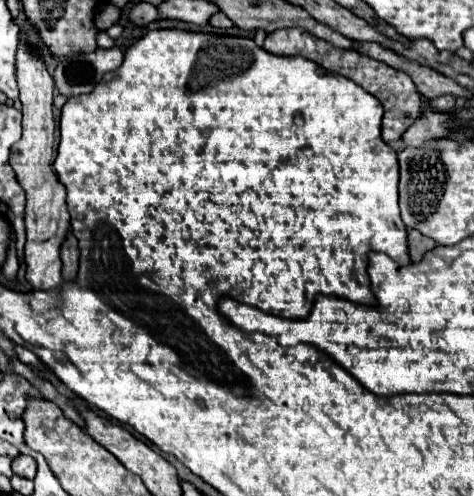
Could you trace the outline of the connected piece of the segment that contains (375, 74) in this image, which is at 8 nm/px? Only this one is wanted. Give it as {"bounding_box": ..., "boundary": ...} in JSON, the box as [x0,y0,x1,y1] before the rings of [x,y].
{"bounding_box":[264,28,420,142],"boundary":[[[282,28],[276,30],[272,34],[266,36],[264,40],[264,48],[276,56],[304,56],[308,60],[318,62],[320,66],[324,66],[326,70],[332,70],[336,74],[342,74],[346,78],[350,78],[352,82],[356,82],[358,86],[362,86],[366,92],[374,94],[382,106],[384,106],[384,118],[382,118],[382,140],[384,142],[394,142],[400,140],[400,136],[406,132],[408,126],[414,124],[414,120],[420,116],[420,94],[414,88],[414,82],[410,80],[408,74],[394,70],[390,66],[386,66],[384,62],[378,62],[374,58],[366,58],[364,54],[358,54],[356,50],[344,50],[344,48],[336,48],[328,42],[322,42],[320,38],[316,38],[314,34],[302,30],[302,28]]]}

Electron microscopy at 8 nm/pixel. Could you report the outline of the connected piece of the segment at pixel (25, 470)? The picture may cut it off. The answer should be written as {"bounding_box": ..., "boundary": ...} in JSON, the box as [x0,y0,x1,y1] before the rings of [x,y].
{"bounding_box":[12,454,36,480],"boundary":[[[20,454],[20,456],[16,456],[14,462],[12,462],[12,470],[14,470],[14,474],[18,474],[18,476],[22,476],[22,478],[32,480],[32,478],[36,476],[36,460],[30,458],[30,456]]]}

